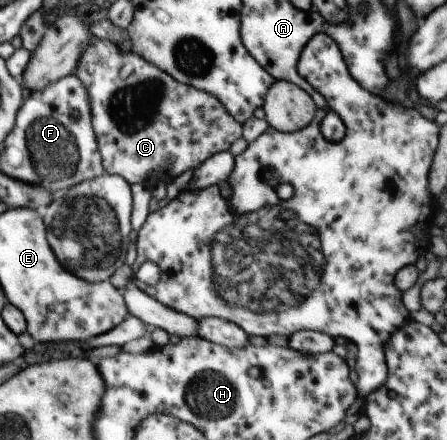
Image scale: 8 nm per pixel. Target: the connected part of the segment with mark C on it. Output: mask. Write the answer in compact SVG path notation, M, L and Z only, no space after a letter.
M92 35L74 74L89 95L93 131L105 171L121 175L131 185L141 184L151 191L159 183L169 184L216 153L227 152L242 137L242 124L214 94L179 82L133 52L123 53L109 39Z

